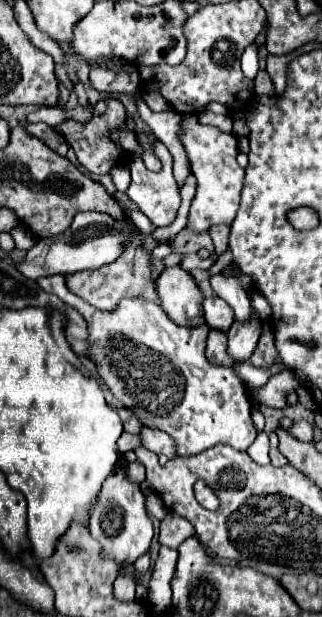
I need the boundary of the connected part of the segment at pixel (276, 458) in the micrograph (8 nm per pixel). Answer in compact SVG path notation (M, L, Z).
M271 433L269 435L269 439L271 439L271 453L269 453L269 457L271 457L271 463L275 465L275 467L283 467L283 465L287 465L289 461L279 453L279 449L277 449L277 437Z

